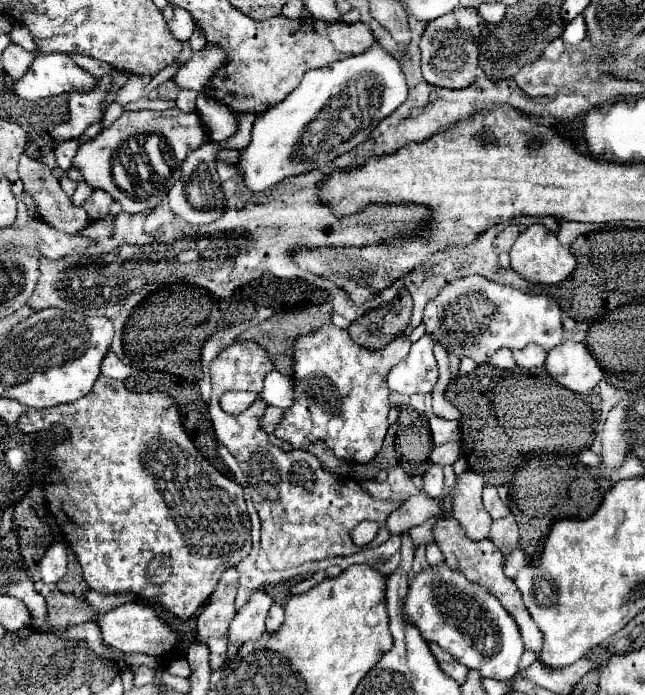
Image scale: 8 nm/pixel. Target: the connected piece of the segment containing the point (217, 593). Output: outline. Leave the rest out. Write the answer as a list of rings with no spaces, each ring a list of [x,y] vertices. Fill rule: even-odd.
[[[236,567],[226,569],[208,597],[202,613],[198,615],[198,641],[206,643],[210,647],[210,667],[212,671],[220,669],[226,657],[226,633],[228,625],[236,615],[234,599],[238,589],[238,571]]]

